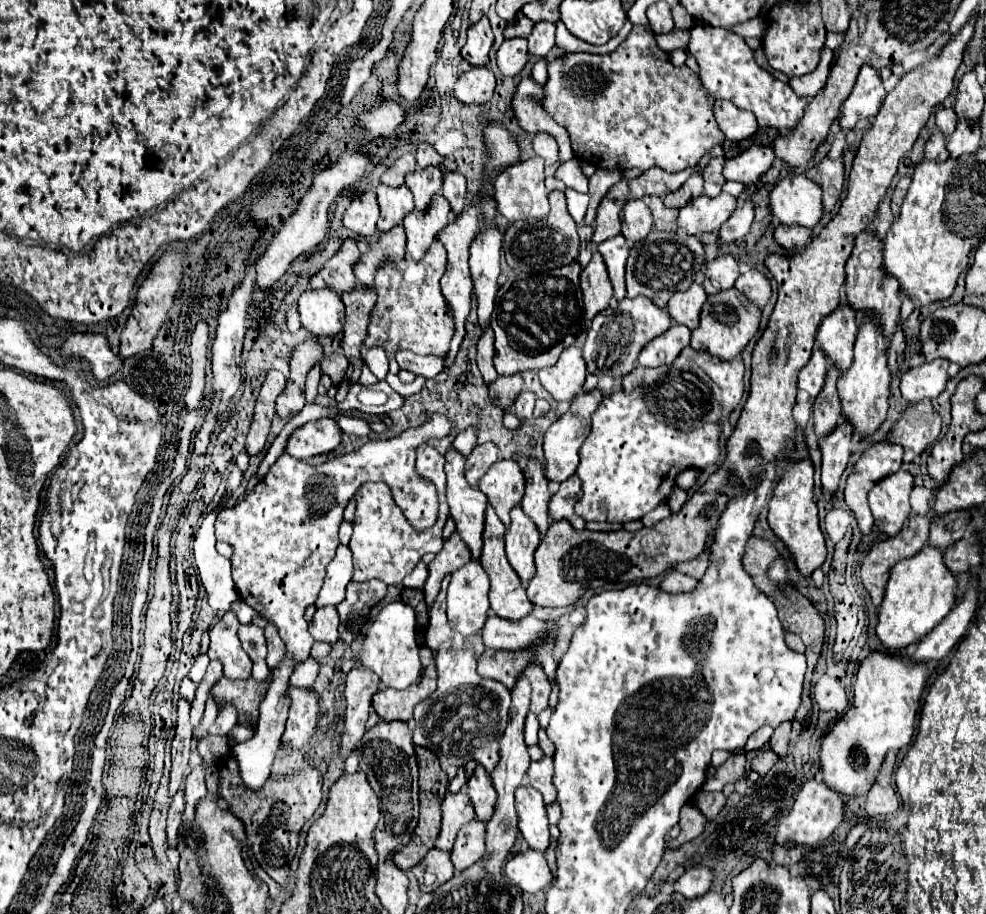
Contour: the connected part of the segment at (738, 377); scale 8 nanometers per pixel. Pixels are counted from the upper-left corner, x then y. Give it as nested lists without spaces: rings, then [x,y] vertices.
[[[684,348],[680,356],[668,366],[658,366],[654,370],[638,366],[630,374],[622,376],[622,392],[634,392],[636,388],[642,388],[642,398],[646,400],[646,406],[650,408],[654,418],[678,428],[680,432],[692,432],[702,424],[722,422],[738,406],[744,394],[744,364],[740,358],[722,362],[706,352],[704,370],[700,366],[700,358],[702,354],[698,354],[696,350]]]

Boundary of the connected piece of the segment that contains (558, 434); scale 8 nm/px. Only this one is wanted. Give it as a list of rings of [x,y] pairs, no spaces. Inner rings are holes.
[[[598,388],[590,390],[590,392],[580,392],[574,402],[570,404],[570,408],[546,430],[544,436],[544,456],[546,456],[546,468],[544,474],[548,480],[554,482],[564,482],[568,480],[576,468],[578,468],[578,448],[584,444],[586,436],[590,434],[590,416],[594,414],[594,408],[598,406],[598,400],[602,400],[602,392]]]

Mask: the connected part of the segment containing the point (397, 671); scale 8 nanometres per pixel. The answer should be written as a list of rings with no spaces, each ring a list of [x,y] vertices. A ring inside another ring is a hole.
[[[392,602],[382,608],[378,618],[366,632],[366,642],[360,650],[360,664],[374,670],[380,676],[382,686],[396,690],[404,690],[420,678],[422,664],[416,644],[416,616],[408,604]]]

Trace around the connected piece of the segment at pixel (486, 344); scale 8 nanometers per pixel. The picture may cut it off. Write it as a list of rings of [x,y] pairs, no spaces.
[[[486,326],[484,334],[478,340],[478,356],[476,356],[478,368],[480,368],[486,384],[490,384],[490,382],[494,382],[498,378],[492,358],[494,358],[494,332],[492,332],[490,326]]]

